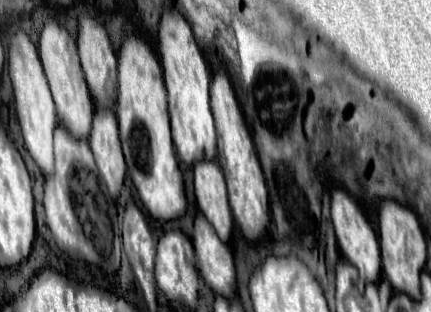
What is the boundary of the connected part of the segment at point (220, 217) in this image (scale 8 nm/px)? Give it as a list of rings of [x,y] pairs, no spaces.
[[[200,160],[194,164],[194,194],[200,212],[214,226],[222,242],[230,242],[234,216],[228,204],[226,180],[216,160]]]

